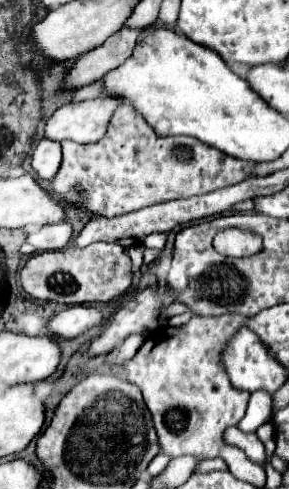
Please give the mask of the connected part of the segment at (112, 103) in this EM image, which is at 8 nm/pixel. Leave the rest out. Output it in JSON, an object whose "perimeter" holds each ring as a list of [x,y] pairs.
{"perimeter":[[[97,97],[59,107],[45,123],[45,139],[95,143],[105,135],[107,121],[117,109],[117,97]]]}

